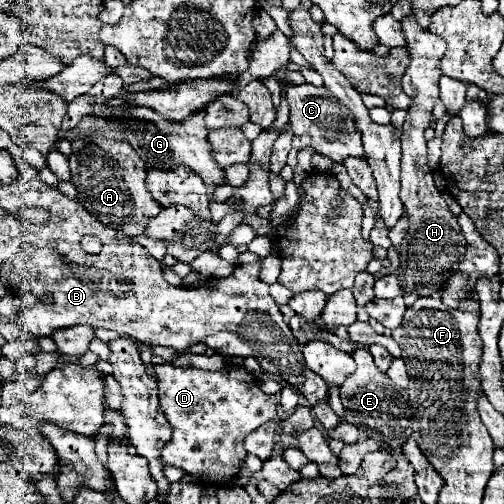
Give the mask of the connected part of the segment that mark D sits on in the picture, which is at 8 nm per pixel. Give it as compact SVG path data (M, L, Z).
M169 362L155 366L159 386L159 410L171 424L173 436L163 446L165 464L179 466L195 476L203 486L227 486L239 472L241 460L247 456L243 440L265 422L287 418L279 408L279 394L261 392L253 374L245 368L227 366L223 370L181 368Z

